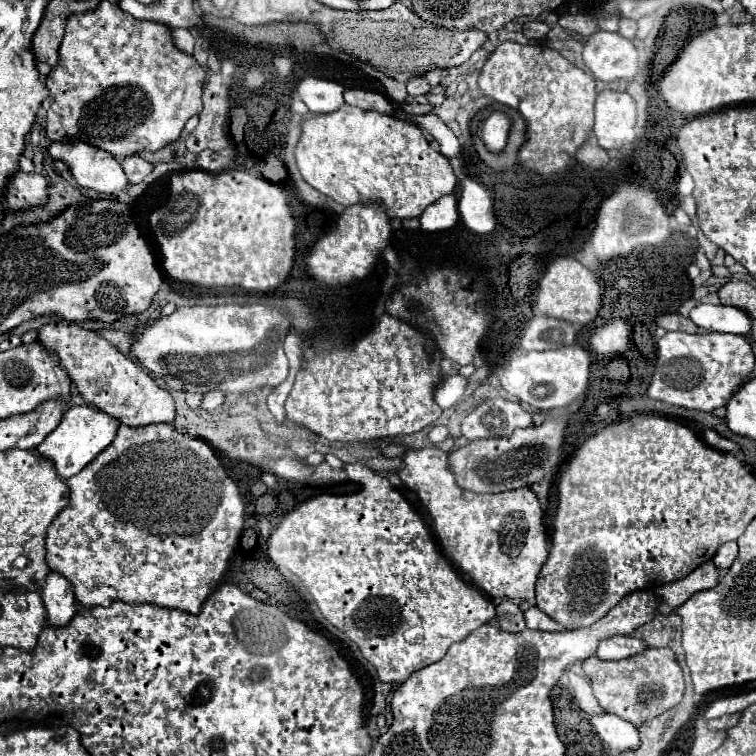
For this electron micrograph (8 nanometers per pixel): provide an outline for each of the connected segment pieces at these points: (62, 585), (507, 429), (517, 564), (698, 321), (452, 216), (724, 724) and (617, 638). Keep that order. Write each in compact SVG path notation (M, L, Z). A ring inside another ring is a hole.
M49 573L41 599L47 611L47 623L51 627L63 627L71 621L71 617L77 613L75 607L75 597L73 597L73 587L71 583L61 577L59 573Z
M503 397L485 399L463 419L461 433L469 441L507 437L519 427L531 427L533 417L519 403Z
M439 447L413 449L405 455L399 479L413 489L435 523L435 535L443 553L453 565L471 577L489 597L535 599L535 581L547 561L547 527L543 523L541 503L531 487L519 487L501 493L475 493L457 485L449 467L449 455ZM517 517L527 519L527 533L511 531Z
M701 303L691 309L691 319L697 327L705 331L721 331L751 337L751 319L739 307Z
M445 195L437 199L419 217L421 229L427 233L451 229L457 221L459 221L459 211L457 211L457 199L453 195Z
M733 713L733 715L723 715L723 717L717 717L717 719L709 719L707 727L711 731L725 731L725 729L731 729L739 721L739 717L741 717L741 713Z
M613 635L613 637L607 637L599 643L597 657L601 657L601 659L625 659L625 657L641 653L643 649L647 649L647 643L641 639L635 639L631 635Z

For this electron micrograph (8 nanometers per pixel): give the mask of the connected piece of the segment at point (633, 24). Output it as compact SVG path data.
M621 17L619 19L619 35L627 37L627 39L633 39L635 37L635 31L637 31L637 21L633 19L627 19L627 17Z

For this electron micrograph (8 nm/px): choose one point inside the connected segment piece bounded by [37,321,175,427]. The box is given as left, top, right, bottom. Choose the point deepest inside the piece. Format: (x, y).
(107, 379)

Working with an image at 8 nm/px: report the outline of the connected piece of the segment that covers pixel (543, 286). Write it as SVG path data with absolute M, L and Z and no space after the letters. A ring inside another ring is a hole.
M559 257L549 265L543 279L539 281L535 305L541 313L545 313L549 317L563 319L563 321L569 321L569 323L587 325L597 317L597 311L599 311L599 305L601 305L599 283L597 283L595 275L585 265L581 265L577 259ZM587 309L591 309L591 311L587 311Z

